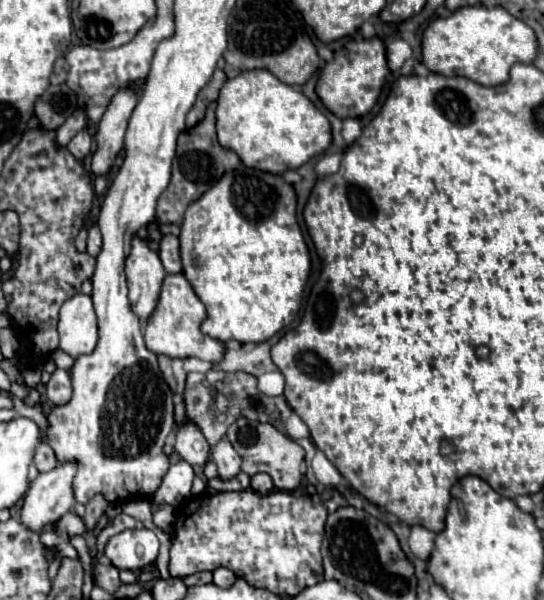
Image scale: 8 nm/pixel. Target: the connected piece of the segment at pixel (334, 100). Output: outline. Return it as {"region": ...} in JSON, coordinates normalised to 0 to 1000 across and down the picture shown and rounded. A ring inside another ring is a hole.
{"region":[[[697,63],[645,67],[616,90],[608,103],[594,110],[579,153],[590,163],[594,177],[619,197],[660,197],[689,177],[711,123],[715,113],[708,97],[708,77]]]}

